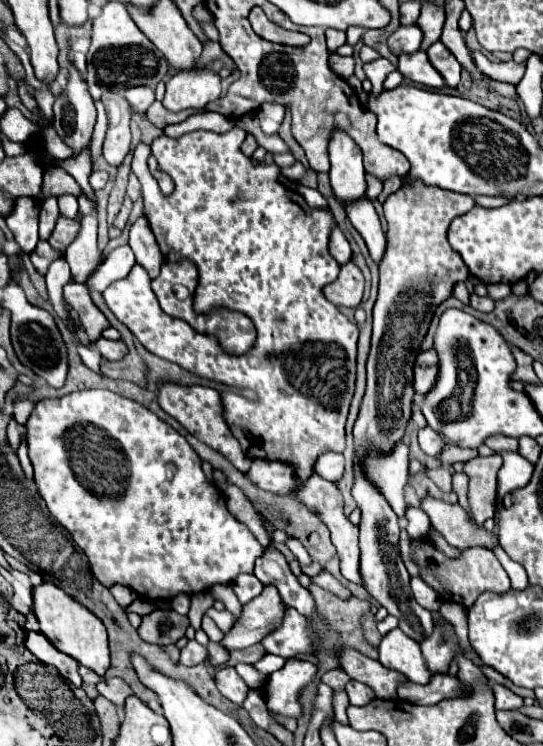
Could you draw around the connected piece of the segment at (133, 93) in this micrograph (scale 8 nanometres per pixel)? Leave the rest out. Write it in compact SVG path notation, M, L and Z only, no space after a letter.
M132 86L132 88L124 90L124 98L132 104L134 110L140 110L140 112L146 112L152 106L152 102L156 100L154 90L148 86Z

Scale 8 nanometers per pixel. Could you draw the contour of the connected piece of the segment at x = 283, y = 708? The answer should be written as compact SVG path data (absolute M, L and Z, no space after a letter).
M288 658L286 664L272 672L264 684L264 696L268 712L274 716L300 718L304 708L300 704L300 692L316 678L318 666L308 660Z

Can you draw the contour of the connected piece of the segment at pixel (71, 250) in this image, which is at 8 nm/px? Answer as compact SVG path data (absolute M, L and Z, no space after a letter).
M84 216L78 238L66 250L66 260L76 282L86 282L88 274L96 268L96 264L102 262L102 252L96 248L96 228L96 216Z

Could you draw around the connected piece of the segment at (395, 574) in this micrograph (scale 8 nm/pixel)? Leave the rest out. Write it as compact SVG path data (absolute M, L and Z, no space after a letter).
M354 464L354 476L356 476L356 482L354 482L354 488L352 488L352 496L362 510L362 522L359 526L362 584L368 590L368 594L388 610L388 614L392 614L400 620L400 628L402 628L404 634L408 634L416 642L422 642L434 630L432 612L418 606L418 602L412 598L410 584L408 584L410 574L406 572L404 562L402 562L400 552L398 552L398 534L400 534L398 518L396 518L394 510L390 508L390 504L384 500L384 496L364 478L358 464Z

